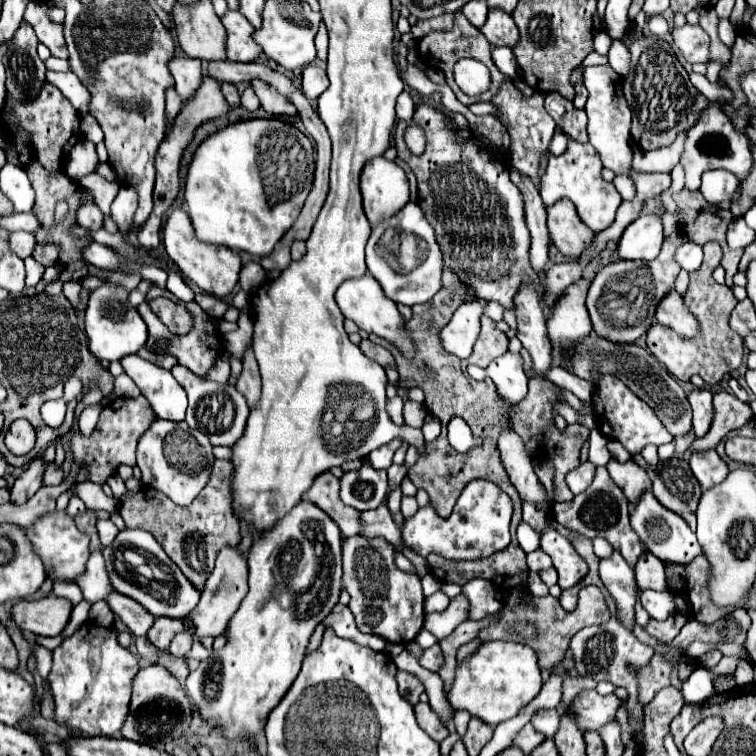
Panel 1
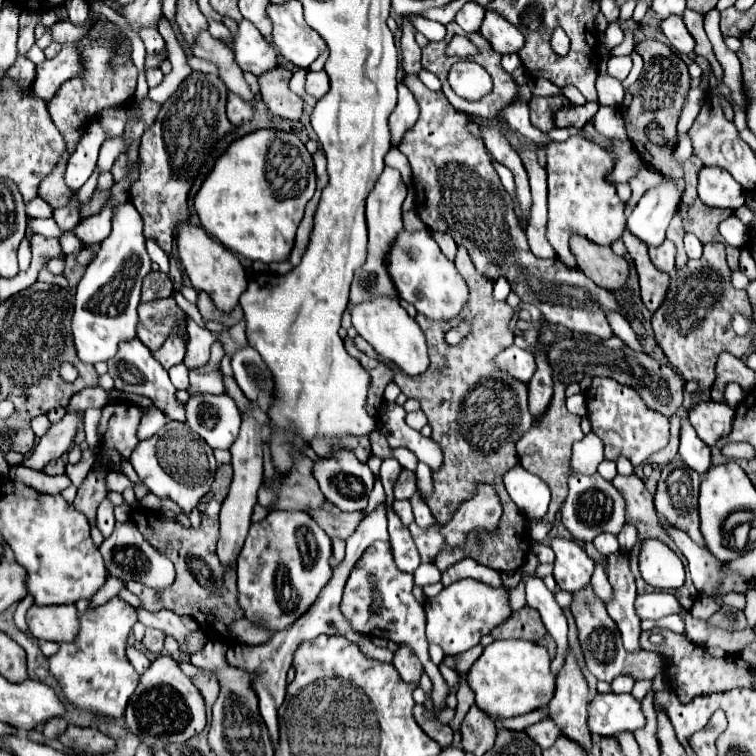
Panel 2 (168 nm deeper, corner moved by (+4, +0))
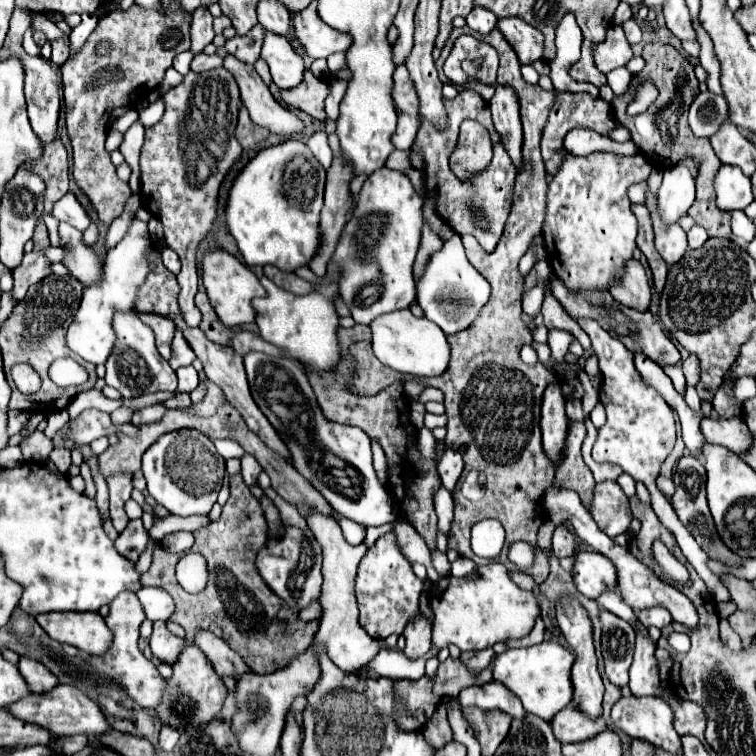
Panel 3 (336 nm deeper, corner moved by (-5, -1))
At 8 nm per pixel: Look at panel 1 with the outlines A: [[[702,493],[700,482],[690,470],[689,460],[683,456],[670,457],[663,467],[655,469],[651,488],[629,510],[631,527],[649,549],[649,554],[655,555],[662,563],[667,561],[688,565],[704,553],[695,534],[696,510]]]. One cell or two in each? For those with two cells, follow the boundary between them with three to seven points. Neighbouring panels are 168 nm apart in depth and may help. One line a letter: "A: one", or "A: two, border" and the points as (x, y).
A: two, border (650, 489), (651, 493), (664, 506), (675, 512), (694, 532)

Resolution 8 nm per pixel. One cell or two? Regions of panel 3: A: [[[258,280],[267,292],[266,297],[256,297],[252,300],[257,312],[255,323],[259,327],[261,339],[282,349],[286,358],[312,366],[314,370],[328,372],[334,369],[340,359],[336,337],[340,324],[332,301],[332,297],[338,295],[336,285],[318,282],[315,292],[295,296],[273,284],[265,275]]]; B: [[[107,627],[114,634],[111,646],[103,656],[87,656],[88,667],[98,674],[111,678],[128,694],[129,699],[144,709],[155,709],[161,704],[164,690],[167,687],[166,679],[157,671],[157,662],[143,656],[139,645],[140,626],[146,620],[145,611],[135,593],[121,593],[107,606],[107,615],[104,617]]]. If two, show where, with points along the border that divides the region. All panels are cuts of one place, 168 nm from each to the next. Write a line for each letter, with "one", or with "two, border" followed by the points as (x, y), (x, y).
A: one
B: one

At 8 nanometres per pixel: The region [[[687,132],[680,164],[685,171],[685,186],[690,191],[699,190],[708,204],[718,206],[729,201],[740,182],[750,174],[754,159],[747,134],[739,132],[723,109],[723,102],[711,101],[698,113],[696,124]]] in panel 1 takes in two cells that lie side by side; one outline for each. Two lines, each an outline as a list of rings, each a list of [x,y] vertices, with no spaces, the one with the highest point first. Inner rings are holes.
[[[709,102],[706,109],[698,113],[696,124],[686,132],[685,148],[679,162],[685,171],[685,186],[690,191],[699,190],[701,177],[708,170],[725,169],[731,171],[739,179],[739,182],[750,174],[754,165],[750,139],[747,134],[739,132],[735,128],[729,115],[723,109],[723,102]]]
[[[713,169],[703,173],[699,191],[708,204],[718,206],[729,201],[739,185],[739,179],[731,171]]]

